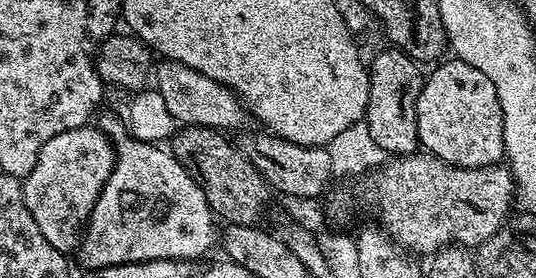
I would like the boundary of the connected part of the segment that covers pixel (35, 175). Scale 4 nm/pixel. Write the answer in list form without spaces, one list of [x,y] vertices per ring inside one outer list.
[[[82,125],[72,131],[60,131],[60,135],[52,135],[52,139],[40,147],[36,167],[32,167],[30,174],[22,181],[22,194],[28,211],[32,211],[32,219],[36,219],[36,227],[40,227],[40,235],[44,235],[44,239],[48,239],[56,251],[70,255],[81,245],[86,222],[96,207],[96,199],[100,199],[100,191],[104,183],[108,183],[108,175],[112,175],[114,158],[110,138],[90,125]]]

